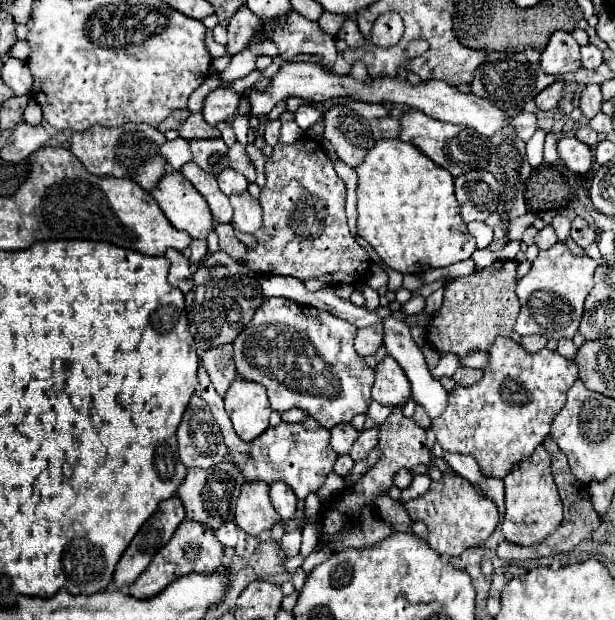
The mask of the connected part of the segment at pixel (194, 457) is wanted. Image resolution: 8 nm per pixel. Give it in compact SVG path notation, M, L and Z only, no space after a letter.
M193 395L177 429L179 457L185 467L209 469L227 457L219 425L199 395Z

